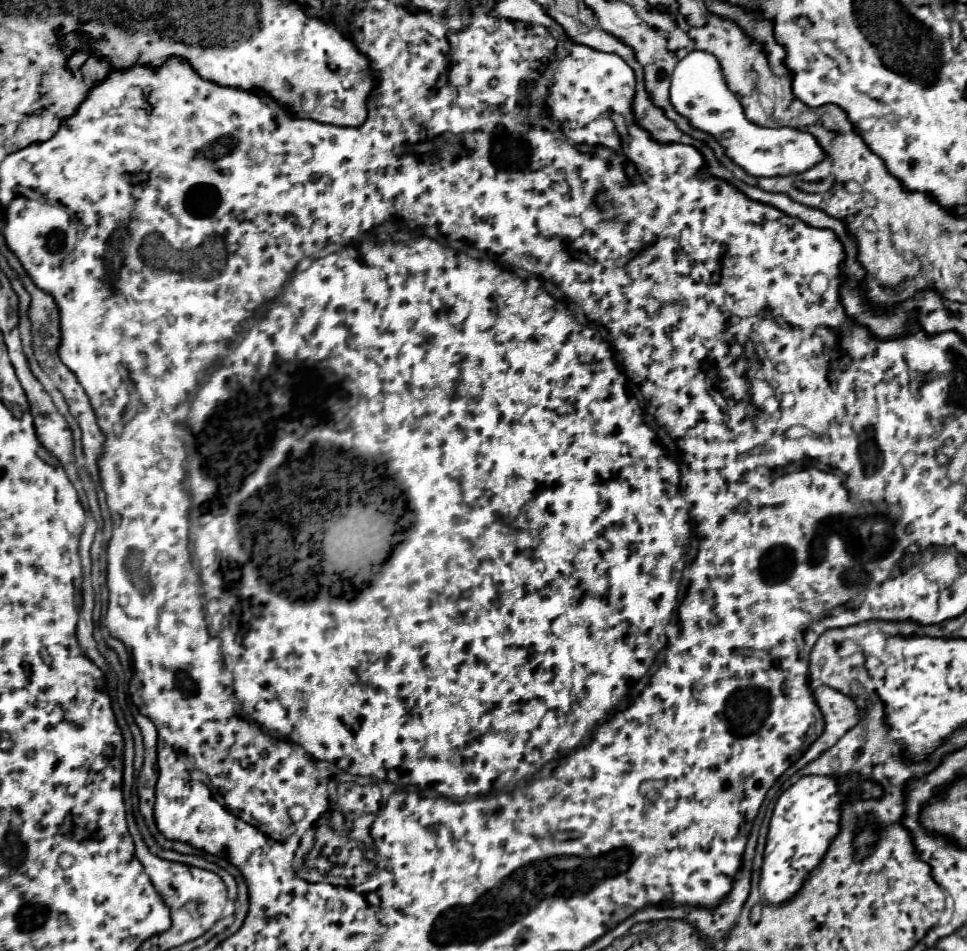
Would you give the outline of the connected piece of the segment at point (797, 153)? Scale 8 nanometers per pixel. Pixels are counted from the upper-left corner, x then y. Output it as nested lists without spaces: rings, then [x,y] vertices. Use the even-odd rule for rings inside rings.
[[[693,51],[677,63],[675,73],[671,75],[670,101],[679,115],[687,117],[695,129],[715,137],[725,149],[725,155],[753,177],[803,173],[825,157],[823,149],[809,133],[791,127],[767,129],[747,121],[739,99],[723,81],[719,61],[705,51]]]

